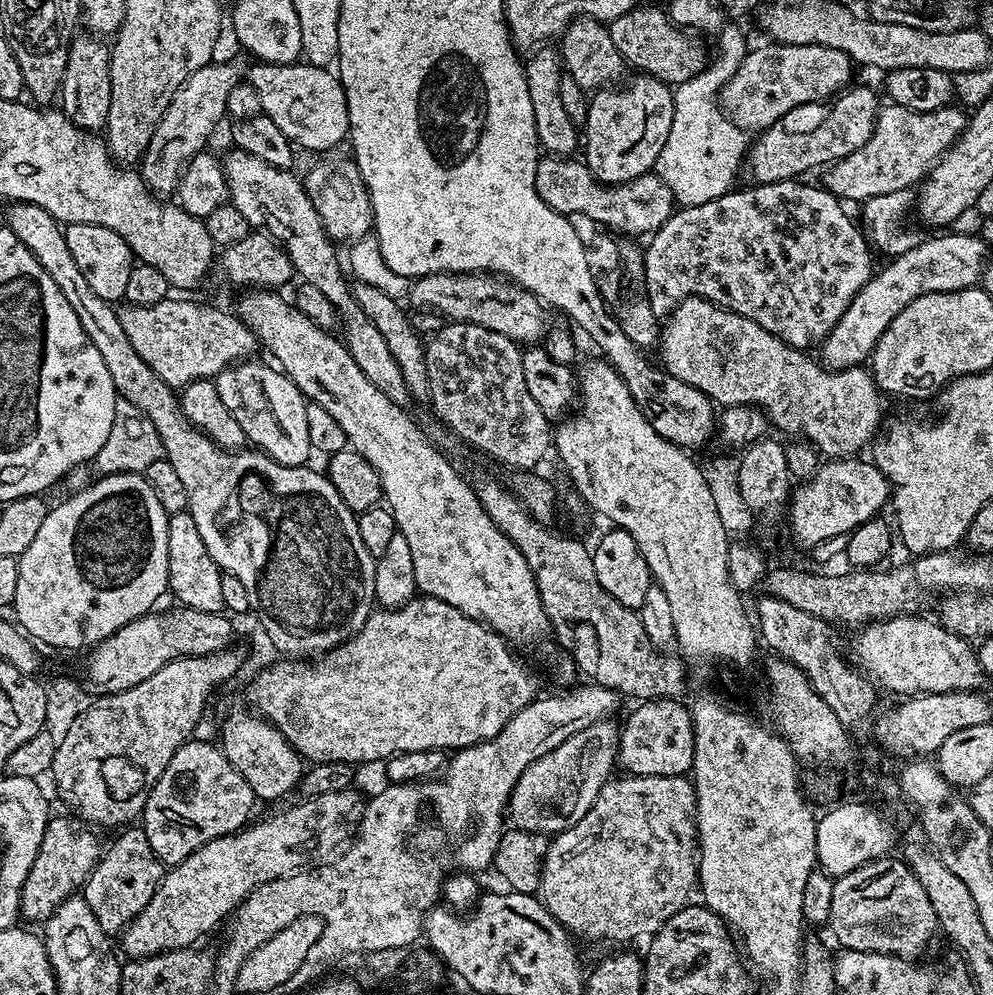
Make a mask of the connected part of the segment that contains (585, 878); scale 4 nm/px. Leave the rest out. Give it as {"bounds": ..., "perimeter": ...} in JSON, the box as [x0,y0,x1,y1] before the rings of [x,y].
{"bounds":[539,775,698,940],"perimeter":[[[621,775],[621,780],[612,778],[602,786],[601,792],[594,799],[594,804],[586,816],[565,832],[551,837],[546,858],[540,875],[539,899],[544,909],[568,929],[575,937],[585,936],[588,940],[632,940],[635,936],[651,938],[667,920],[674,918],[690,900],[688,895],[694,892],[698,884],[698,837],[696,835],[696,786],[687,775],[683,776],[634,776]]]}

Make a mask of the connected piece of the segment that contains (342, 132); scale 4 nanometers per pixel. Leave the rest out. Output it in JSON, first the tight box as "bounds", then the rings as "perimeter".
{"bounds":[245,62,349,152],"perimeter":[[[307,62],[252,64],[245,69],[245,83],[258,91],[263,115],[270,117],[293,145],[312,152],[326,152],[347,139],[349,110],[345,90],[339,77],[329,67],[318,67]]]}

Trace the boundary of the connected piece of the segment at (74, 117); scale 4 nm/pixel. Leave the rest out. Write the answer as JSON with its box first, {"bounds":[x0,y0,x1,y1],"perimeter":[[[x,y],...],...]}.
{"bounds":[59,35,110,133],"perimeter":[[[77,35],[68,48],[66,74],[60,87],[59,107],[64,117],[85,132],[99,133],[108,123],[110,114],[110,48],[103,39],[95,35]]]}

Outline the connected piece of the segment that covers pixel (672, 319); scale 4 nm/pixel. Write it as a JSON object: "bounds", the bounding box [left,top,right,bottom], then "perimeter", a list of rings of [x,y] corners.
{"bounds":[659,296,882,457],"perimeter":[[[691,296],[689,300],[684,300],[666,317],[660,330],[659,352],[659,363],[674,378],[694,386],[717,405],[750,404],[761,409],[773,429],[781,428],[789,432],[789,437],[807,441],[821,457],[855,457],[859,448],[867,449],[871,445],[882,427],[882,393],[867,367],[829,371],[819,359],[811,360],[807,351],[790,346],[782,338],[770,334],[770,330],[758,326],[758,322],[720,308],[701,296]]]}

